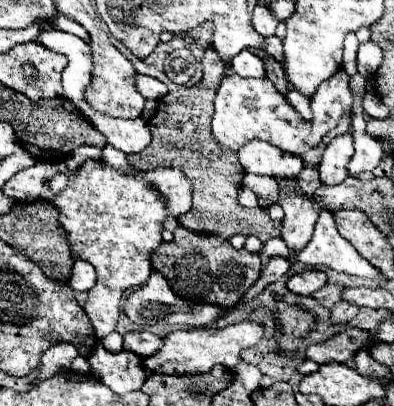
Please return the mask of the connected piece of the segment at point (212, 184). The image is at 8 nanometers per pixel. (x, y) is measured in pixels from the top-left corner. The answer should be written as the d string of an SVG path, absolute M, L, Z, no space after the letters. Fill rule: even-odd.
M213 46L211 48L207 48L205 50L205 56L203 56L203 70L205 70L205 76L201 78L201 82L197 82L195 86L191 86L191 88L181 88L181 90L177 90L177 92L169 92L167 96L163 96L161 100L159 100L159 106L157 106L157 112L155 112L155 116L149 120L149 130L151 130L151 136L153 136L153 140L151 140L151 144L143 150L143 152L139 152L139 154L129 154L127 156L127 160L129 160L129 164L131 166L135 166L137 170L153 170L153 168L157 168L157 166L173 166L173 168L179 168L179 170L183 170L185 172L185 176L191 180L191 184L193 184L193 208L187 212L187 214L183 214L183 216L179 216L179 224L183 224L185 228L189 228L189 230L193 230L193 232L205 232L205 234L219 234L221 238L225 238L225 240L229 240L229 238L233 238L235 234L253 234L253 236L257 236L261 242L267 242L269 238L277 238L277 236L281 236L281 222L275 222L275 220L271 220L271 216L267 214L267 210L265 210L265 214L263 214L263 210L251 210L251 208L243 208L239 202L237 202L237 190L241 188L241 178L243 178L243 174L245 174L245 170L241 168L241 164L239 164L239 160L237 160L237 154L233 152L233 150L225 150L225 148L221 148L221 144L213 138L213 132L211 132L211 116L213 116L213 100L215 100L215 94L217 94L217 88L219 88L219 84L221 84L221 78L225 76L225 64L219 60L219 56L217 56L217 52L213 50Z

